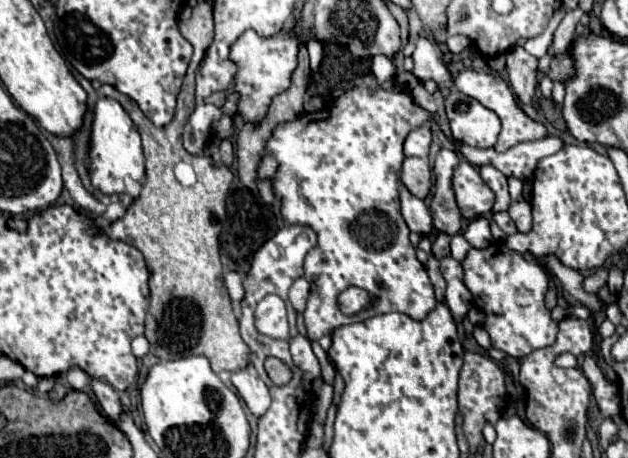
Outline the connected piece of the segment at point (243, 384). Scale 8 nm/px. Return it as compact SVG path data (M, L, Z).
M248 365L248 367L232 373L232 385L238 389L238 393L246 401L248 409L256 417L266 413L266 409L270 407L270 393L268 393L266 383L258 377L254 365Z

